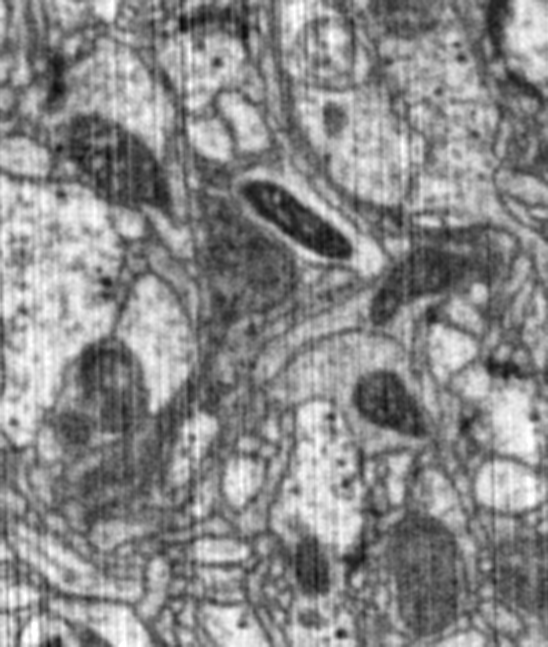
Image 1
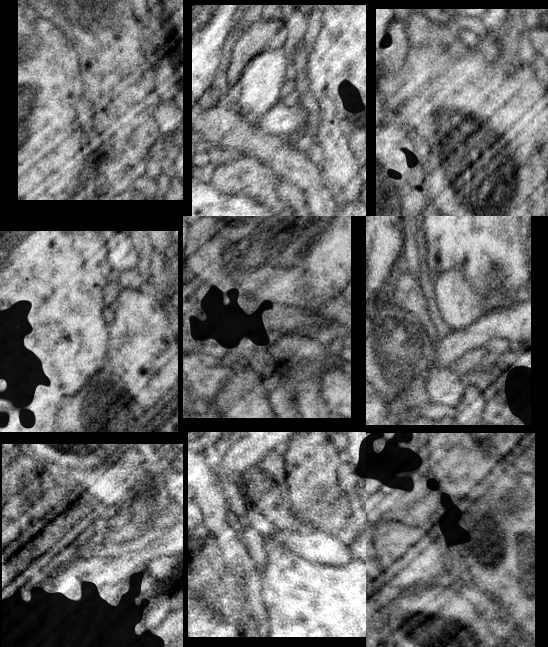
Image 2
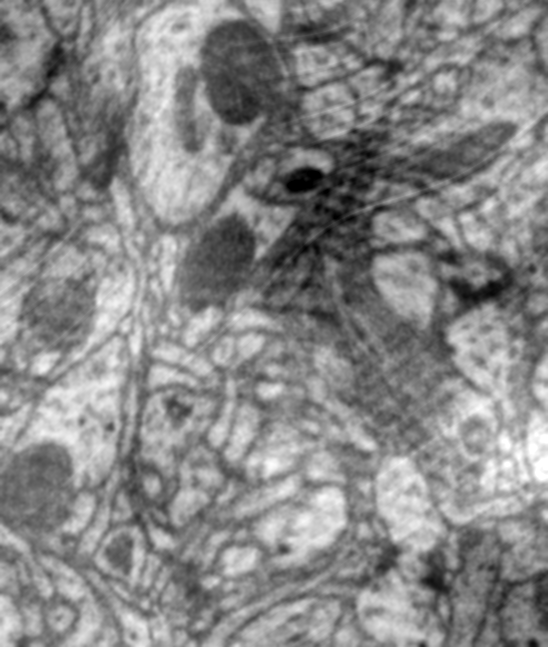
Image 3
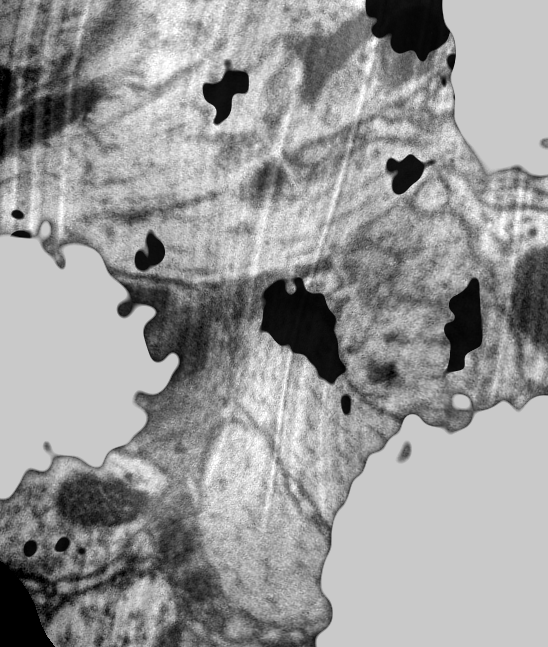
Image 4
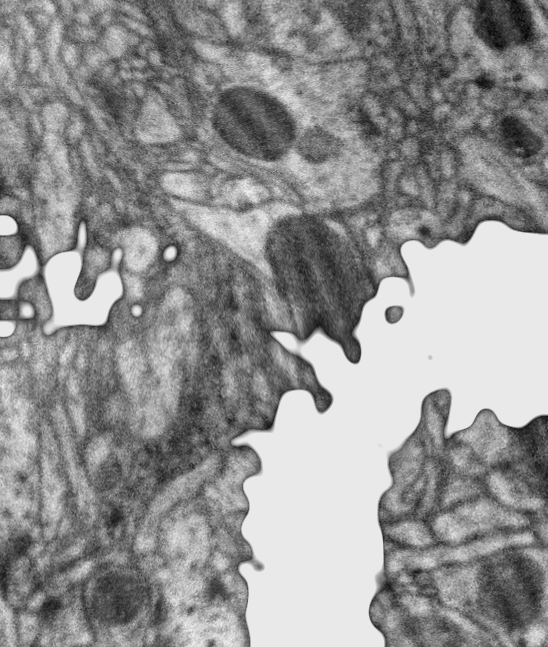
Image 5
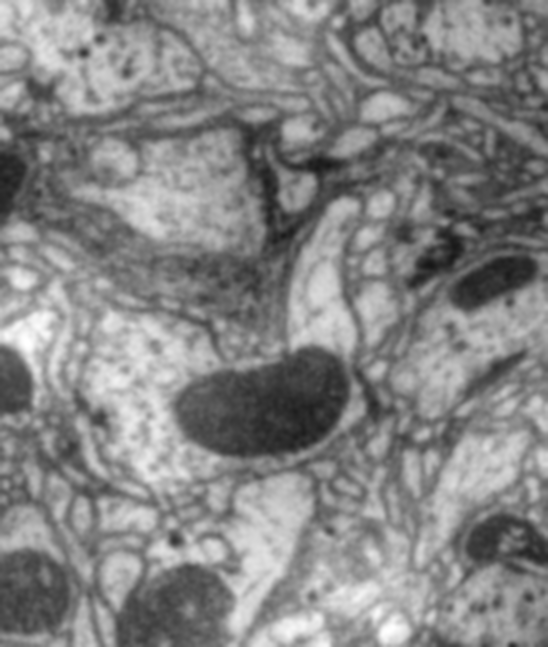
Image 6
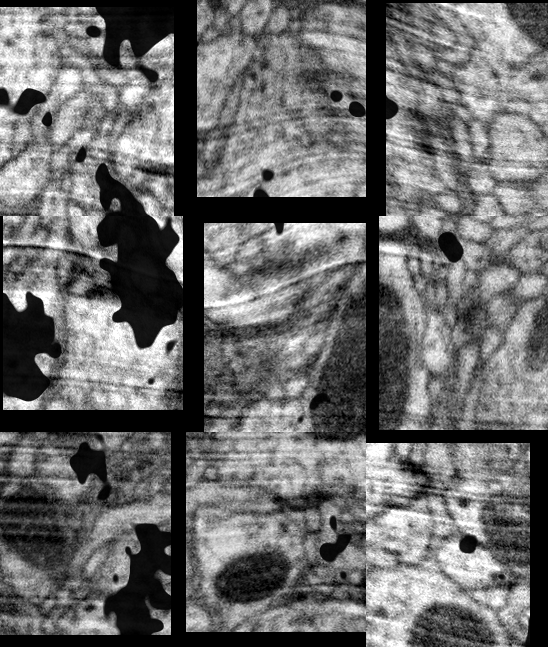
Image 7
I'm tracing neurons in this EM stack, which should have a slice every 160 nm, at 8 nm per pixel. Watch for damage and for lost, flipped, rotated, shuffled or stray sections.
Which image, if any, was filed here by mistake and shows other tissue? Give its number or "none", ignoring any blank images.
4

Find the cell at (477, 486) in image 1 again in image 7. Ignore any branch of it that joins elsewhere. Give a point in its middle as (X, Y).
(467, 564)

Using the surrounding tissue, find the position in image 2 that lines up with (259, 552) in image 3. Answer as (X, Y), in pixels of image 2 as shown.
(291, 118)

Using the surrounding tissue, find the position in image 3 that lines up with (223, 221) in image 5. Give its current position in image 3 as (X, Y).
(290, 213)

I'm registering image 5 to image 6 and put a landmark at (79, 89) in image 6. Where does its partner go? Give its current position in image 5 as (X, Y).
(26, 510)

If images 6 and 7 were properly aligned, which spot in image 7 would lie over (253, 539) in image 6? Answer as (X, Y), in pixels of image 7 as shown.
(483, 424)

